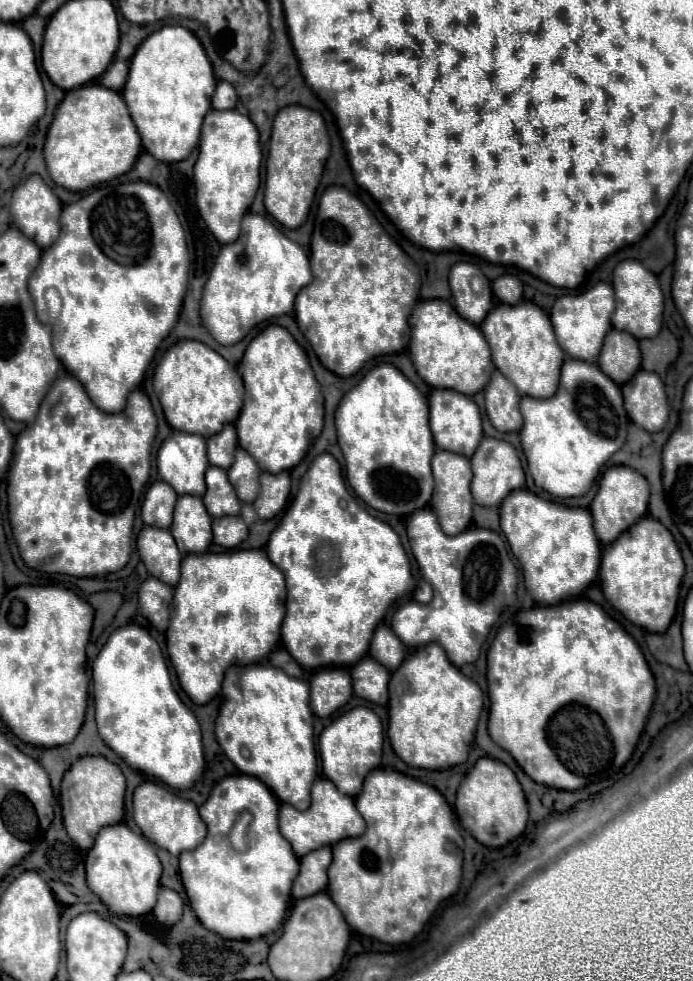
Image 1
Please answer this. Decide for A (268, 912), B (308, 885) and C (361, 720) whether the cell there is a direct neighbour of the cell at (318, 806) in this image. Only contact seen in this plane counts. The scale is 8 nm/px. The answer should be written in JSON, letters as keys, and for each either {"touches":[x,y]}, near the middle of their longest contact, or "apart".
{"A":{"touches":[277,820]},"B":{"touches":[316,848]},"C":{"touches":[336,787]}}

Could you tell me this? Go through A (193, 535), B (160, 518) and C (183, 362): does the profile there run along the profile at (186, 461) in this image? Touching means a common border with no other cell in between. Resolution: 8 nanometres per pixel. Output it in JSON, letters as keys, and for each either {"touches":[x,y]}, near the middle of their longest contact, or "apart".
{"A":{"touches":[190,494]},"B":{"touches":[170,486]},"C":{"touches":[189,432]}}

